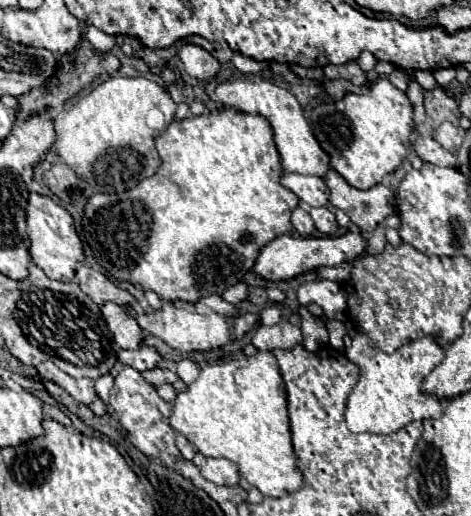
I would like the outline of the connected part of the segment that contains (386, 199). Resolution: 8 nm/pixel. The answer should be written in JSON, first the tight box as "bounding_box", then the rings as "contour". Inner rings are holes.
{"bounding_box":[325,170,395,232],"contour":[[[335,170],[325,174],[325,184],[331,190],[329,202],[343,210],[363,232],[373,232],[389,214],[395,214],[395,194],[383,184],[369,190],[357,190],[349,186]]]}

